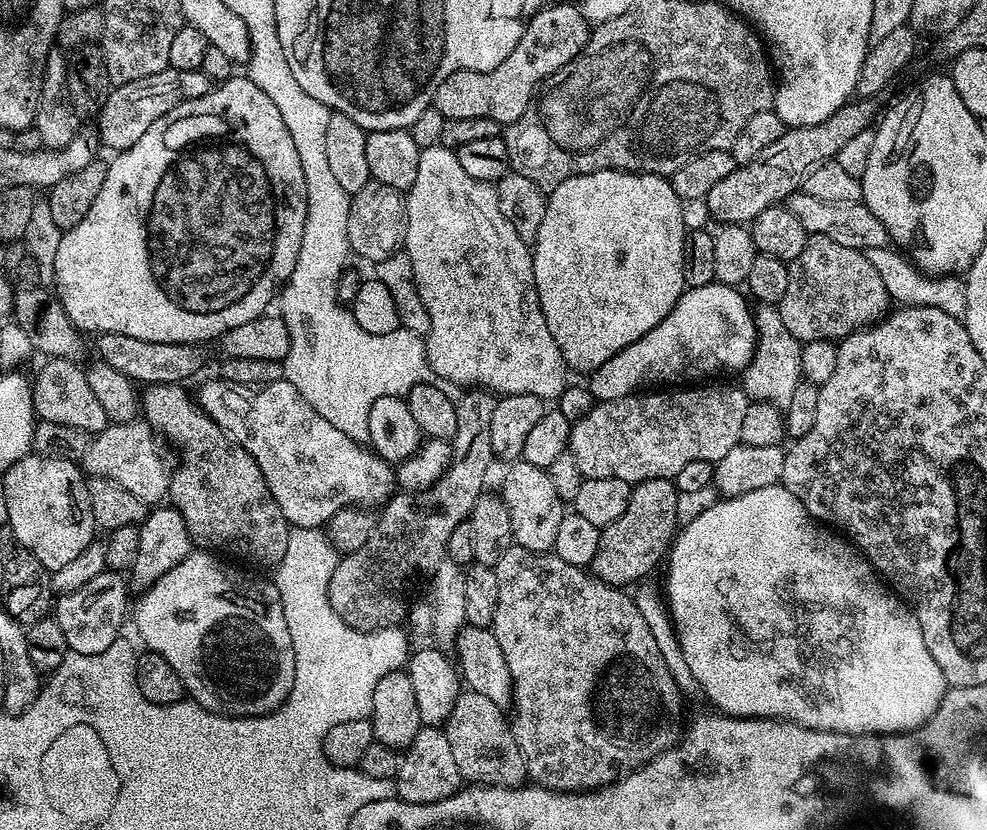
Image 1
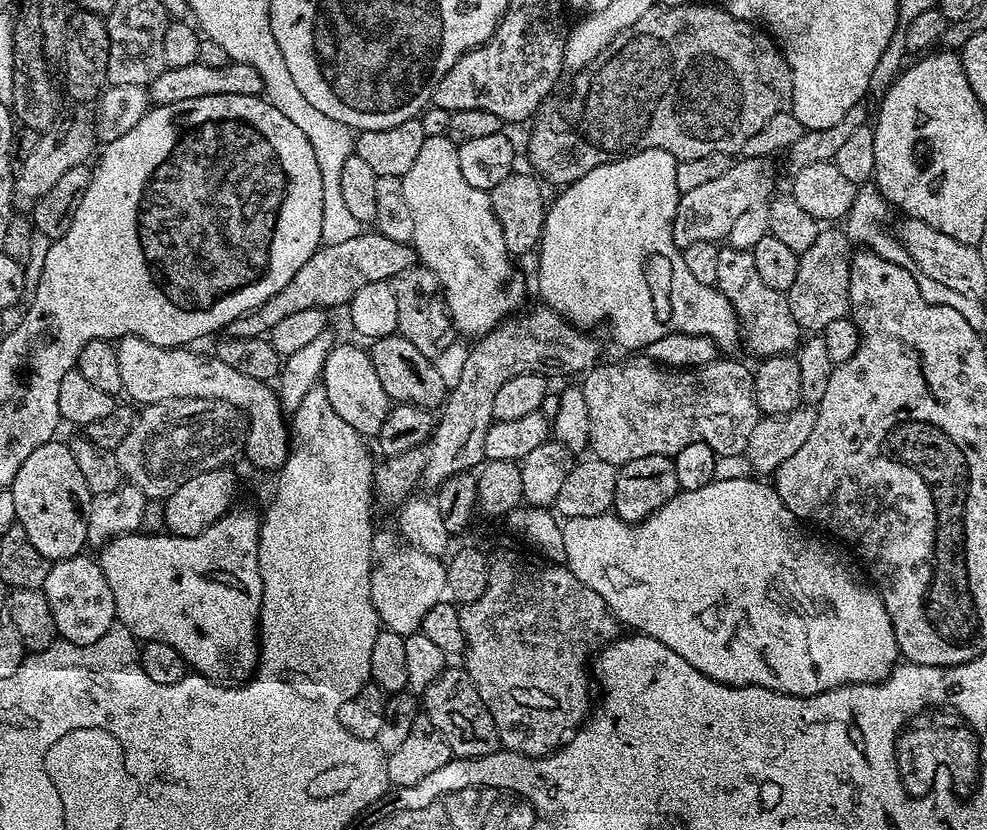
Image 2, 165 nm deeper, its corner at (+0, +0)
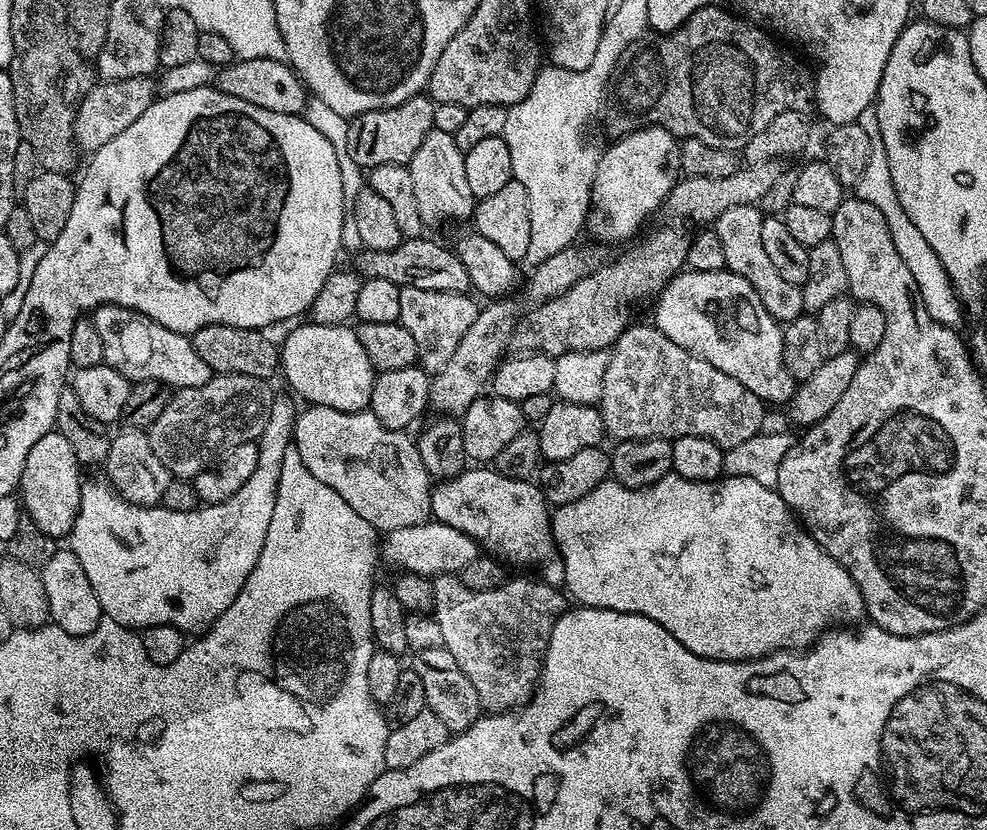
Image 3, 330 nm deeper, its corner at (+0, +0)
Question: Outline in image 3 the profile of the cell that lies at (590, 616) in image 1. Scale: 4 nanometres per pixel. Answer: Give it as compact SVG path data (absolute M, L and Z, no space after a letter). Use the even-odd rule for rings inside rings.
M445 574L431 581L431 611L442 630L442 646L454 654L458 666L462 666L462 674L466 674L474 690L478 690L480 707L485 713L515 710L528 702L536 690L544 665L544 652L550 642L553 619L566 611L566 596L561 589L551 588L543 579L532 579L536 580L508 578L494 590L485 592L470 590L456 574Z

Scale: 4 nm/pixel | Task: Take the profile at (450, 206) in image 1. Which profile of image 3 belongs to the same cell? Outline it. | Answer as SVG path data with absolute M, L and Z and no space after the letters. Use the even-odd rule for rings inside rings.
M433 130L426 134L422 146L418 146L418 154L407 164L410 178L414 181L414 202L418 202L418 214L424 219L425 225L440 224L443 220L464 220L473 215L474 198L470 194L470 185L466 183L466 166L464 153L458 150L455 136Z

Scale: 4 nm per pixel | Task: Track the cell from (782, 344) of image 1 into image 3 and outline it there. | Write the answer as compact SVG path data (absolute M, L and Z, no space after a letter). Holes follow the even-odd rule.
M755 204L746 206L733 206L731 210L726 210L714 222L714 230L718 234L719 240L726 253L724 263L727 271L744 276L750 286L762 298L762 306L770 310L770 314L775 320L787 322L805 315L804 289L794 282L786 282L782 274L778 274L778 269L770 263L770 258L766 255L766 250L762 247L762 222L765 213Z

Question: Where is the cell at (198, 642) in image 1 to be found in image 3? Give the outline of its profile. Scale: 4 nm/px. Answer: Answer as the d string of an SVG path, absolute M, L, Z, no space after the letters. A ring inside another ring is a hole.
M277 395L273 399L270 406L270 418L266 422L266 430L262 430L258 441L258 466L254 466L254 474L250 474L250 479L242 485L242 490L238 490L238 494L226 498L226 502L205 504L194 507L188 512L183 512L182 510L170 510L161 506L129 504L104 478L92 480L89 484L88 481L81 483L78 514L74 518L72 531L66 537L66 543L74 554L74 558L78 558L78 562L82 562L82 570L86 570L86 578L90 578L90 586L94 586L94 594L98 594L100 611L107 619L133 630L143 630L155 624L172 624L185 634L191 634L191 632L196 632L192 634L203 634L228 609L230 602L234 602L234 598L238 598L250 570L254 570L254 566L258 562L258 554L262 554L262 546L266 542L266 530L270 530L270 518L274 514L274 502L278 498L278 478L282 478L282 458L286 458L286 454L294 444L292 431L296 425L298 408L292 405L293 397L288 396Z

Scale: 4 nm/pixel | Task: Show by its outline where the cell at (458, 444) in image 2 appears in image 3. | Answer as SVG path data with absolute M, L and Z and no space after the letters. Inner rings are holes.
M680 228L658 229L649 236L648 240L636 245L617 260L601 264L599 270L574 282L574 286L570 286L562 294L529 307L516 324L512 335L512 344L520 347L517 349L521 353L540 352L543 356L553 358L567 352L598 352L611 349L616 339L630 327L630 319L628 320L627 316L628 307L638 303L639 300L646 299L648 295L651 297L653 294L659 294L664 285L685 267L688 241L689 237L684 236L684 232Z

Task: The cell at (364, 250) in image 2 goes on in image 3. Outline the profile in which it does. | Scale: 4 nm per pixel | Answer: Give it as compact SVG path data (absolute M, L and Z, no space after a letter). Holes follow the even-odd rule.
M405 238L394 250L367 250L361 251L355 257L355 271L361 277L373 280L374 278L386 278L386 282L394 282L401 288L406 286L418 286L418 290L442 290L443 292L469 291L466 266L456 257L455 251L436 240L424 240L425 238Z

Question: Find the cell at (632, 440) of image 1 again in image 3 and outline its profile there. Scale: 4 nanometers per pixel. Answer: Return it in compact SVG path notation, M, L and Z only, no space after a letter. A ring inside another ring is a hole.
M633 323L612 345L608 352L606 378L602 378L602 398L598 407L604 431L609 437L613 436L613 441L650 438L673 441L683 436L697 436L710 438L725 450L760 434L766 411L764 401L750 394L742 382L730 378L730 374L722 374L722 370L690 354L690 350L682 350L678 342L670 342L670 338L666 338L666 334L662 334L662 330L651 323Z

